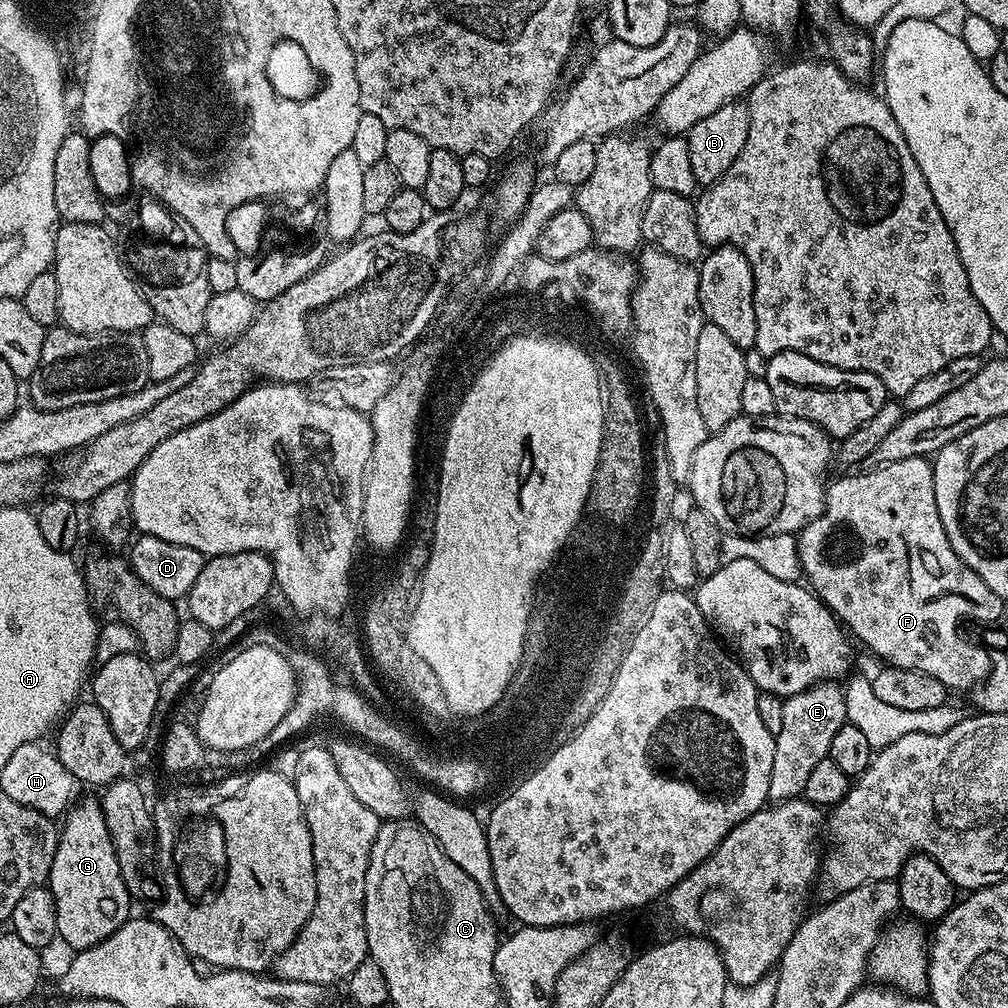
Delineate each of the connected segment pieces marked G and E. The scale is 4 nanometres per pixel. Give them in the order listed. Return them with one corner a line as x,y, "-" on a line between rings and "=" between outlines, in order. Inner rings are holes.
99,799
79,800
69,807
63,817
58,832
60,841
46,881
56,903
57,937
65,940
72,950
92,948
130,919
130,897
118,870
118,854
114,854
114,842
=
821,682
784,700
782,730
776,737
774,766
770,769
769,801
795,800
803,793
807,779
818,762
828,759
830,738
846,723
844,688
836,682

